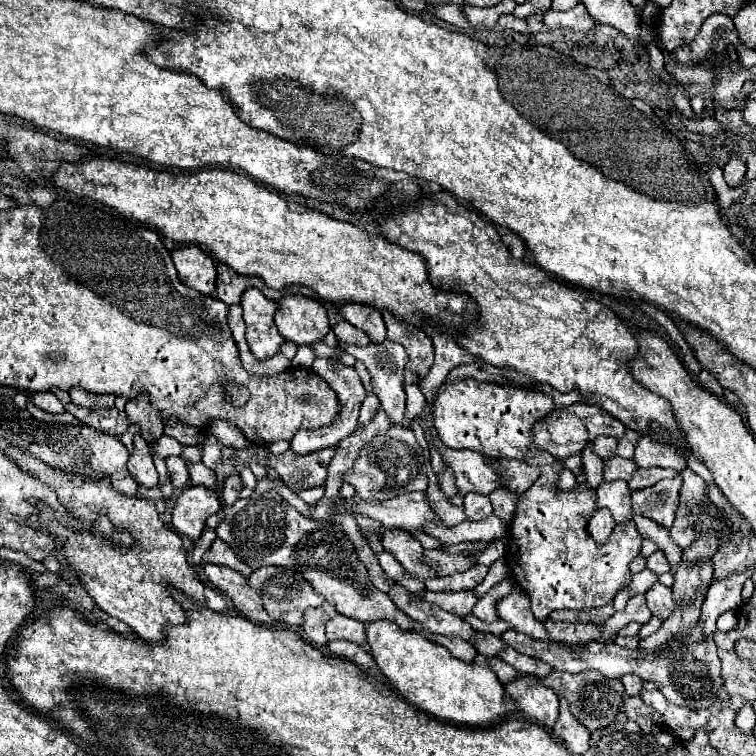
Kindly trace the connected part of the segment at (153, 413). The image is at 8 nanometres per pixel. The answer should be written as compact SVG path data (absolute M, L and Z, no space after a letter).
M146 396L126 402L126 416L132 424L140 426L140 434L148 444L156 442L164 434L164 420L160 412L150 406Z

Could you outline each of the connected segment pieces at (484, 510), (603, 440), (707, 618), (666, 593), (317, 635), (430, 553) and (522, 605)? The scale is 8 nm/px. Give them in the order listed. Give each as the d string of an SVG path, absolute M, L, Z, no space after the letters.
M478 492L464 496L464 508L466 508L468 520L484 520L492 514L490 498L486 494L478 494Z
M598 436L593 441L593 450L602 459L610 459L616 456L618 440L609 436Z
M754 570L742 572L742 574L732 574L726 580L714 582L708 588L706 602L702 606L702 620L704 620L704 634L716 630L716 618L724 612L724 608L736 608L738 606L738 596L742 590L742 584L754 574Z
M656 582L648 592L646 592L646 600L648 600L648 608L652 610L654 616L666 620L672 610L674 610L674 600L672 600L672 590L662 586L660 582Z
M322 604L318 608L306 608L304 612L304 624L302 624L302 630L304 634L318 646L324 646L328 640L326 640L326 632L324 632L324 626L328 620L332 620L336 616L336 608L334 604Z
M424 550L424 562L436 570L436 576L464 572L476 564L470 556L449 554L444 550Z
M520 588L512 590L504 600L498 602L498 616L506 622L510 622L514 626L514 630L536 638L536 640L550 640L546 636L546 628L542 622L534 620L532 612L530 612L530 600L526 596L526 592L522 592Z

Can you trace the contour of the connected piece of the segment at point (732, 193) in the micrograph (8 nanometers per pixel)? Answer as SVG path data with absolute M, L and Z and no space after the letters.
M712 164L712 166L708 168L708 172L710 172L710 182L712 182L712 186L714 186L714 190L716 190L716 196L718 196L720 208L726 208L726 210L728 210L732 204L736 204L740 198L744 198L744 192L746 192L744 184L740 184L738 188L730 188L730 186L724 182L722 170L720 170L716 164Z

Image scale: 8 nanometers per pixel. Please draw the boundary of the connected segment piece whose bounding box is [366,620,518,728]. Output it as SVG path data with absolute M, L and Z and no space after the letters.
M382 620L366 624L366 634L372 656L380 666L382 674L408 702L416 704L420 710L440 720L482 728L488 728L498 720L504 720L506 714L518 710L514 698L504 690L498 676L494 676L490 668L466 664L454 658L440 644L430 642L418 632L404 632L394 622Z

